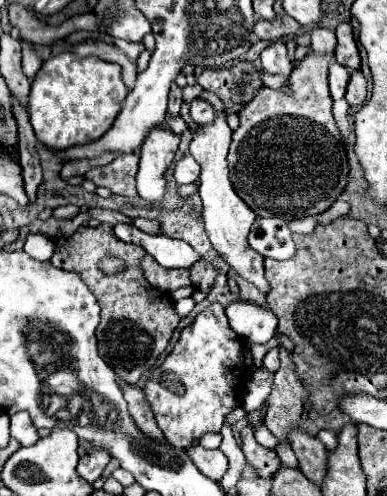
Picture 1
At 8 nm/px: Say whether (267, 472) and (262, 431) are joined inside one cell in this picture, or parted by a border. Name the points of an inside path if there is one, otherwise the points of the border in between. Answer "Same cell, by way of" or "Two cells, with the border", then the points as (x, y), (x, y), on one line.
Two cells, with the border (254, 431), (254, 436), (257, 442), (259, 442), (259, 444), (268, 449), (274, 450)

